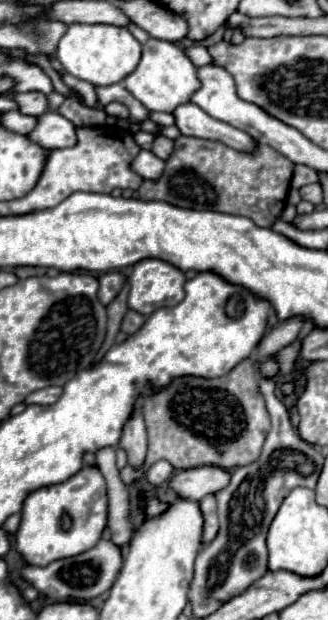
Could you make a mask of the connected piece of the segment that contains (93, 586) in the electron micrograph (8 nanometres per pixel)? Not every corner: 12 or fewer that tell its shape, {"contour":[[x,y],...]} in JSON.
{"contour":[[111,540],[25,566],[47,600],[91,600],[111,588],[121,550]]}

